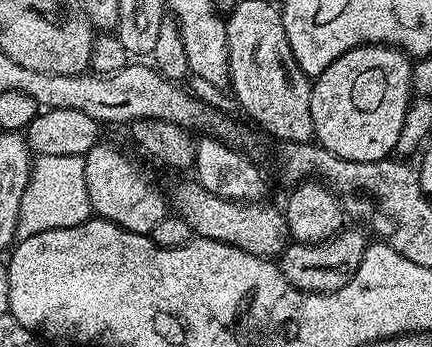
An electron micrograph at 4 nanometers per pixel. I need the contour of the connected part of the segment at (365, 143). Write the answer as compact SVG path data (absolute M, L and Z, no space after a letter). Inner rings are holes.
M389 45L357 47L336 57L310 89L314 139L344 161L391 158L412 102L411 66L406 52Z

